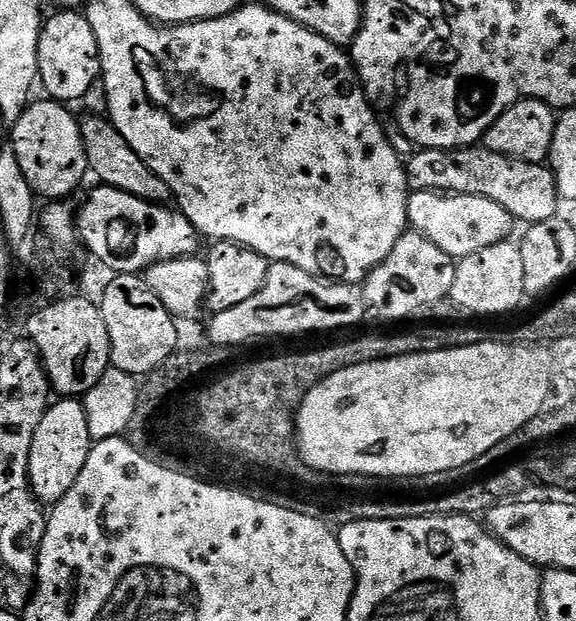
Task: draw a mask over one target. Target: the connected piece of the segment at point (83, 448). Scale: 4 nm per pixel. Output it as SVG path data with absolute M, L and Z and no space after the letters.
M63 397L52 402L41 417L41 425L37 425L37 433L33 433L33 449L29 449L31 491L40 503L59 503L61 497L73 489L77 477L81 477L81 469L85 469L85 461L89 461L92 446L84 404L75 397Z

